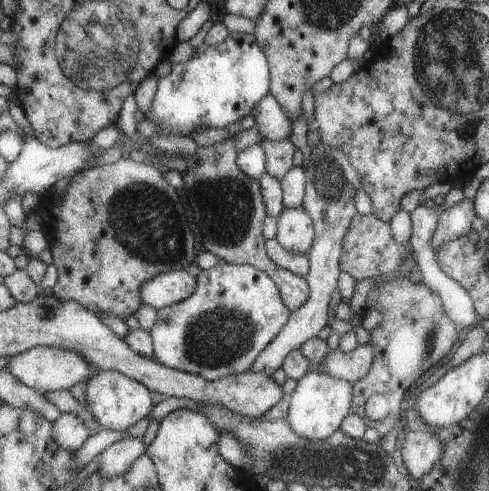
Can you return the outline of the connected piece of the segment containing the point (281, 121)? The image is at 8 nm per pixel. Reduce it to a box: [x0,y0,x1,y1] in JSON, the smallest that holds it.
[255,94,292,142]

